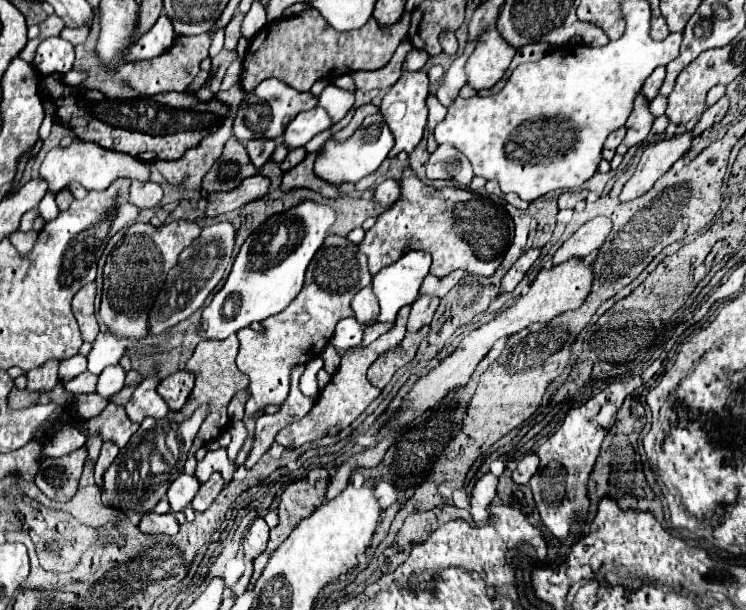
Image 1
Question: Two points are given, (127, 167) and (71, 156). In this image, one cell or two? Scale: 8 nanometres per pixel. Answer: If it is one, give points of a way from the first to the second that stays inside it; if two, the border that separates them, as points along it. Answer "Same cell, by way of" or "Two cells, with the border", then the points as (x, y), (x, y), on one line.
Same cell, by way of (99, 169)

